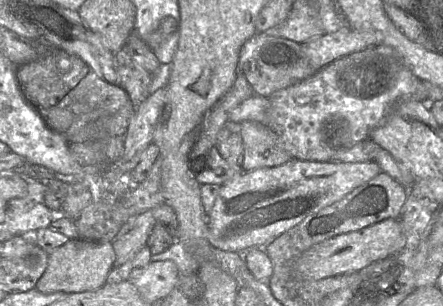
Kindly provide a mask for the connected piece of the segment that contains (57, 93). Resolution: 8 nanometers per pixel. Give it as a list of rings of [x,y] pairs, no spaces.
[[[42,43],[45,53],[17,67],[16,76],[27,101],[36,108],[56,106],[91,70],[78,56]]]

